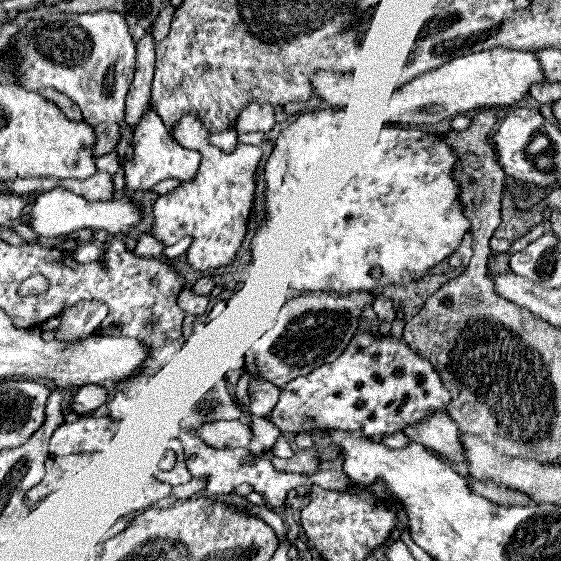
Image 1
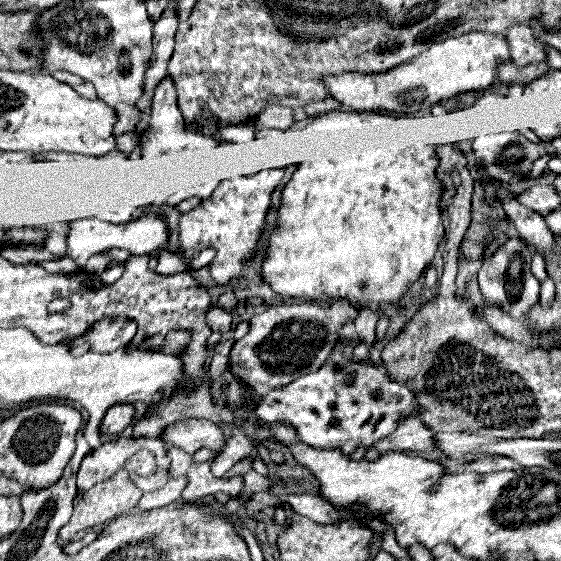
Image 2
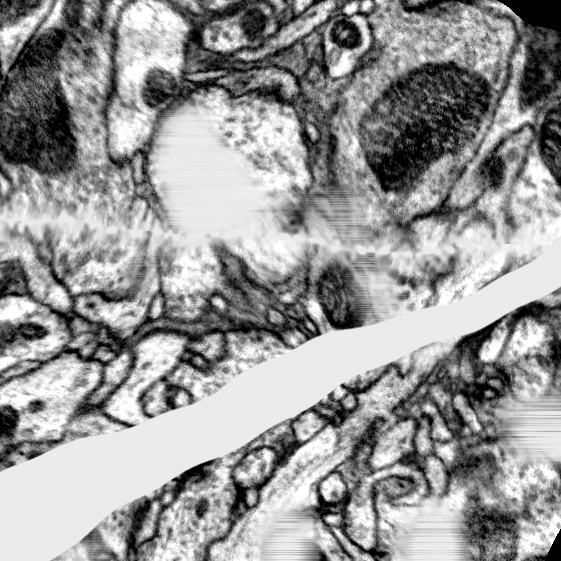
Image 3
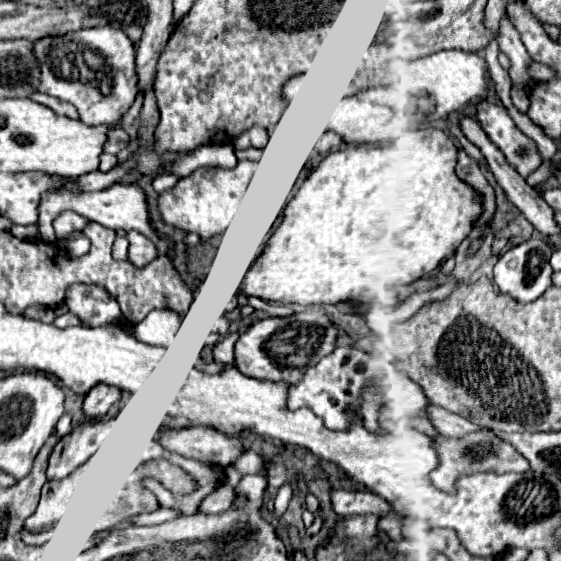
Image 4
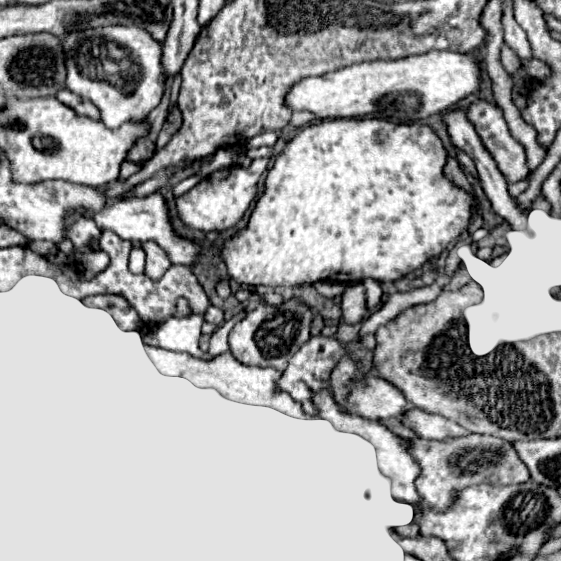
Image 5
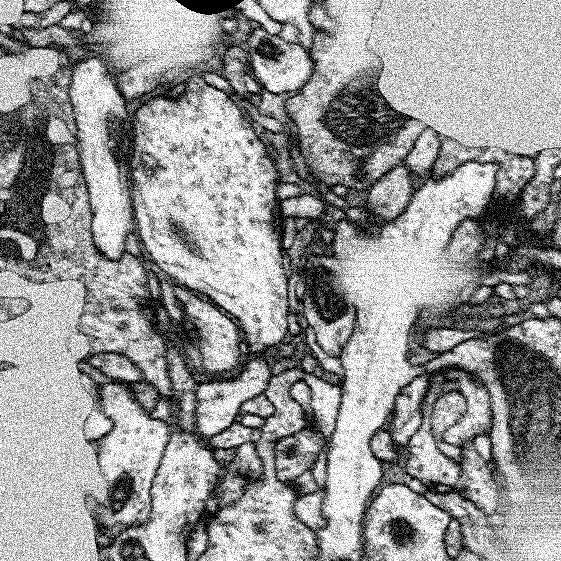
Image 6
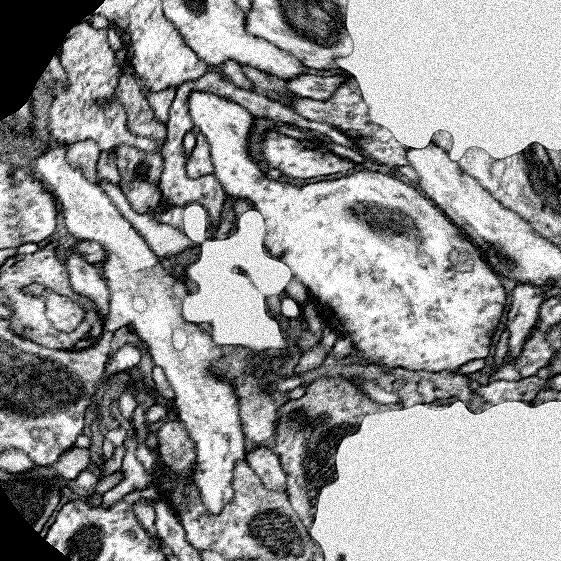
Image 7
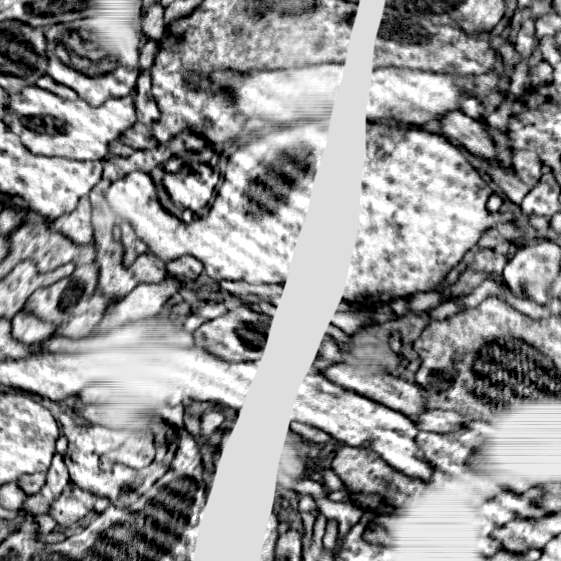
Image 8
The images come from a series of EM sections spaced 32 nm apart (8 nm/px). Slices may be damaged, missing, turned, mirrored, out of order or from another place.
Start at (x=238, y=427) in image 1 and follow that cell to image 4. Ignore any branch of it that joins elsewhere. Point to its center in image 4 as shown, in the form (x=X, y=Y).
(x=202, y=443)

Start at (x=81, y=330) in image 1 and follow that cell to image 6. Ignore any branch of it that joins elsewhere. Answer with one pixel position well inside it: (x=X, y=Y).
(x=297, y=452)

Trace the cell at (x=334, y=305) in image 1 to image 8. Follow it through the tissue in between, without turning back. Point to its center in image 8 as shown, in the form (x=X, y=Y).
(x=248, y=335)

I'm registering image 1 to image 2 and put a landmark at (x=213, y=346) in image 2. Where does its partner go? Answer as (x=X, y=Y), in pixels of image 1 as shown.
(x=186, y=328)

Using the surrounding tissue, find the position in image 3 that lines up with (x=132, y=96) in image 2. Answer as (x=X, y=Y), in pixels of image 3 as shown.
(x=65, y=338)

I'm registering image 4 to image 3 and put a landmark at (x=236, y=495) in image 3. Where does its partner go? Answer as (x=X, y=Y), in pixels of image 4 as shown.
(x=56, y=304)

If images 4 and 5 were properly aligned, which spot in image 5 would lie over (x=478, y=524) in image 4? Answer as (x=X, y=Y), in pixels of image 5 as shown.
(x=471, y=535)

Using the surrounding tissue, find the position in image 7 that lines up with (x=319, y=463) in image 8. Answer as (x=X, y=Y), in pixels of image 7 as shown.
(x=151, y=416)

